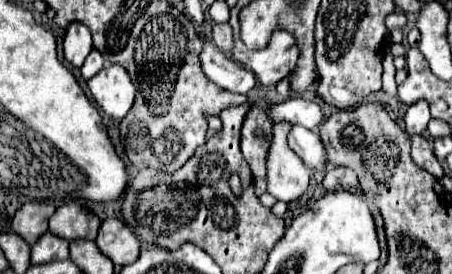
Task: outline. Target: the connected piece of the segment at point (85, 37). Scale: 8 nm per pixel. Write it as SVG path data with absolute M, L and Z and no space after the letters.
M72 23L64 35L64 59L74 67L80 67L92 51L92 35L86 25Z

